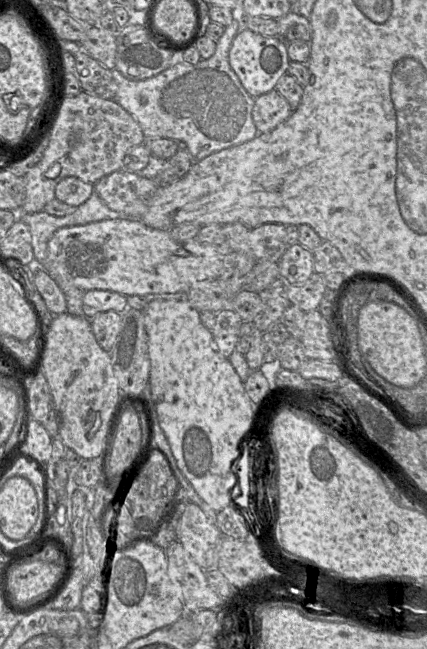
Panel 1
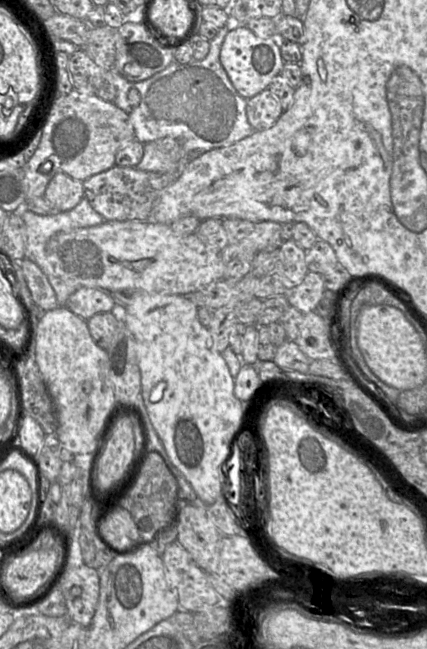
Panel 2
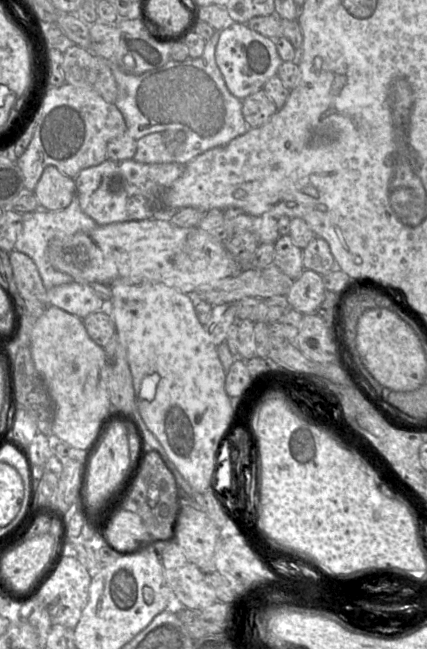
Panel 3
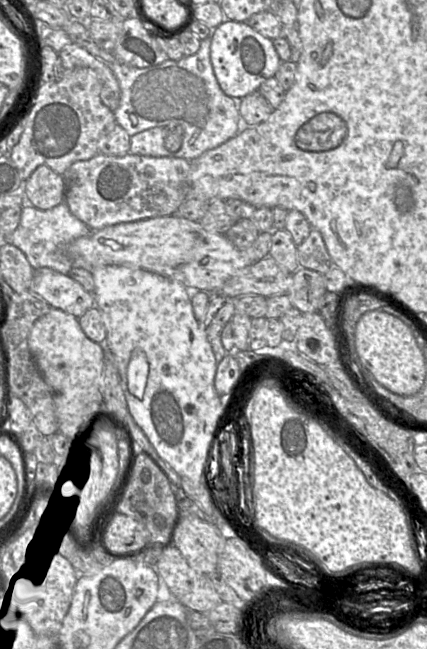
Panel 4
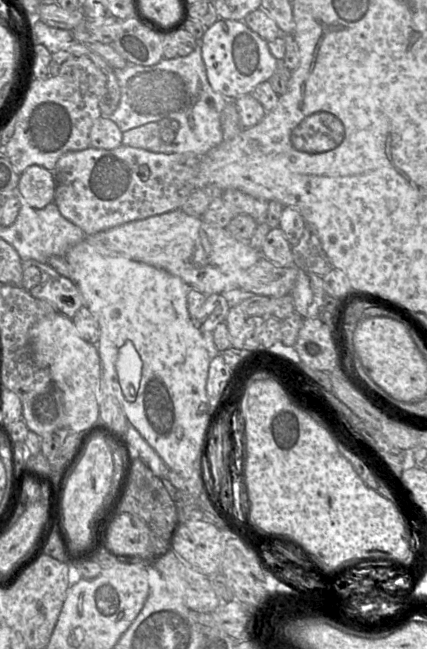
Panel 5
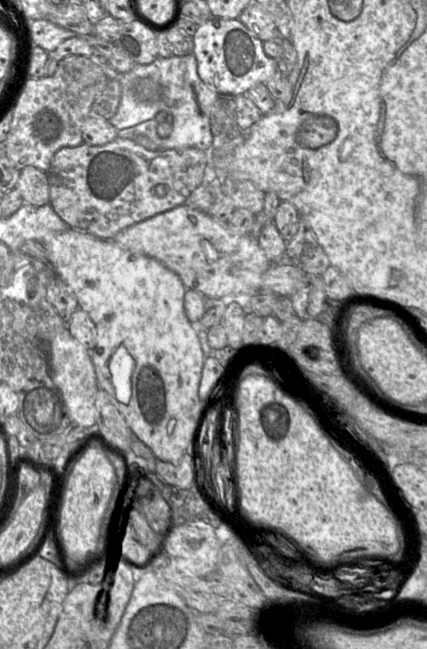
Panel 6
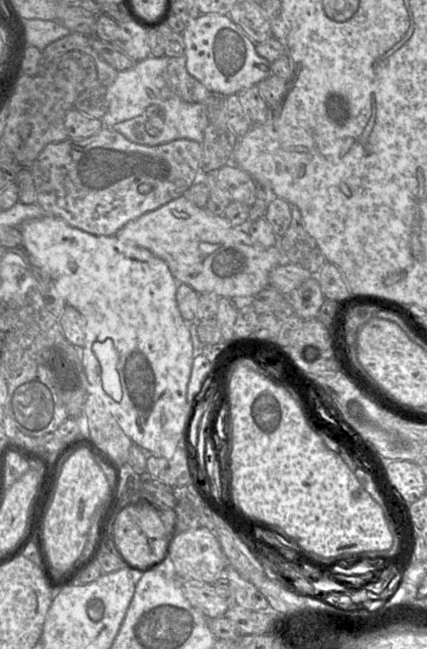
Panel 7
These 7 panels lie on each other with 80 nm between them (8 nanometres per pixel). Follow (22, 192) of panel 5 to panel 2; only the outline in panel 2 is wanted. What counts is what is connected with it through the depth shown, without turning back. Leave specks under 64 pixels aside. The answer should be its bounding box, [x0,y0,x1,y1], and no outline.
[44,172,85,212]

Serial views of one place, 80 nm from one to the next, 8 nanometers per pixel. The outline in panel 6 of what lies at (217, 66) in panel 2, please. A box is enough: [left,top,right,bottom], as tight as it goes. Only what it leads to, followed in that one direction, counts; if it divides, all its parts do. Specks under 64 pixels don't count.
[109,53,218,151]

